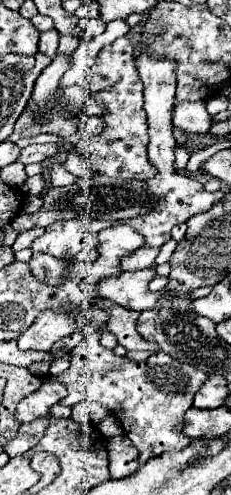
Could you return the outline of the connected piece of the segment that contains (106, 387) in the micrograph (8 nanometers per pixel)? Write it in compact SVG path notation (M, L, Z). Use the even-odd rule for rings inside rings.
M92 332L70 352L70 368L58 376L60 382L68 386L68 394L60 402L76 406L82 400L94 400L114 412L126 436L138 448L142 464L156 454L188 446L192 440L182 436L180 426L184 424L186 410L192 406L194 394L208 380L208 374L190 364L180 364L164 352L156 352L144 362L132 362L126 356L118 358L112 350L100 346L98 340L100 332Z

